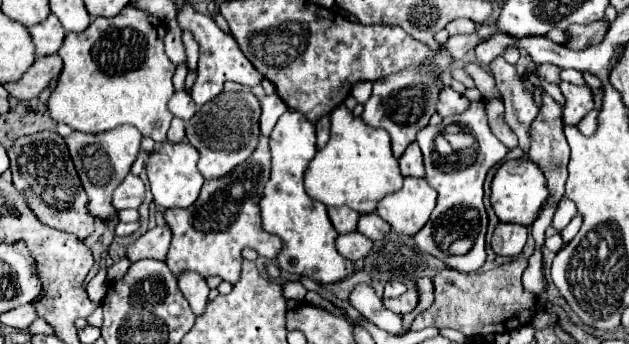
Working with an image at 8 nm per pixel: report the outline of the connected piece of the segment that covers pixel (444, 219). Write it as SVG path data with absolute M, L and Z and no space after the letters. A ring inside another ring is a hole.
M476 100L470 104L470 108L464 114L446 118L444 124L438 126L428 126L424 130L420 130L418 134L418 144L420 150L424 154L424 166L426 166L426 180L428 184L438 192L438 204L430 216L430 220L426 222L426 226L414 236L416 244L420 250L444 260L450 268L460 270L460 272L476 272L484 260L486 260L486 226L488 226L488 216L486 216L486 208L484 208L484 178L488 174L488 170L492 166L496 166L508 152L508 148L490 132L488 128L488 120L486 120L486 112L484 112L484 102ZM448 124L458 124L464 130L468 130L474 138L476 138L476 156L474 158L442 158L436 154L434 148L434 138L444 130L444 126ZM460 236L470 236L474 246L470 252L462 254L462 256L454 256L448 252L448 246L460 238Z

